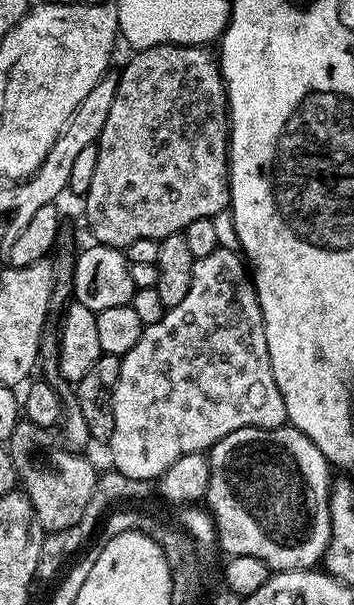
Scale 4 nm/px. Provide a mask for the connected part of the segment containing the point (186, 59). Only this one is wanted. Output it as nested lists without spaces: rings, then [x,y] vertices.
[[[189,43],[186,45],[159,45],[158,47],[150,47],[149,49],[141,49],[133,52],[132,58],[124,65],[124,70],[119,70],[116,79],[116,94],[114,95],[114,104],[110,106],[110,115],[106,115],[106,127],[102,127],[102,135],[96,142],[96,150],[98,151],[98,167],[94,167],[94,179],[90,179],[90,191],[83,194],[84,201],[84,217],[88,220],[88,229],[92,232],[91,240],[97,245],[109,245],[115,249],[124,251],[130,243],[134,243],[134,239],[154,239],[155,241],[163,241],[164,238],[174,235],[175,233],[183,233],[186,227],[190,227],[190,223],[194,223],[194,219],[213,218],[217,213],[225,212],[229,208],[232,196],[230,195],[230,187],[228,186],[228,134],[230,132],[230,118],[228,116],[228,92],[224,86],[224,77],[220,74],[220,62],[215,52],[211,53],[211,48]]]

